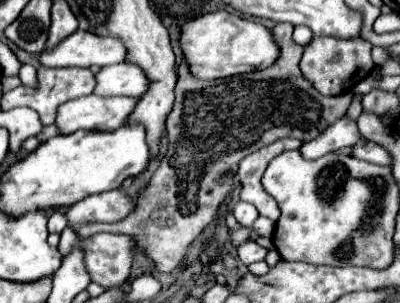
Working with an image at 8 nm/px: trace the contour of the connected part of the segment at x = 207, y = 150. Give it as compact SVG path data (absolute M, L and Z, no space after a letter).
M276 23L272 27L272 37L280 55L274 65L262 71L200 81L188 73L186 63L180 63L174 89L176 103L166 121L168 151L160 159L150 183L140 191L136 211L114 225L74 225L76 233L80 237L98 231L134 235L156 263L156 269L170 273L180 267L194 237L216 217L220 203L232 189L238 163L246 155L284 137L310 141L336 121L336 117L342 117L352 101L352 93L326 97L312 89L312 83L302 77L298 67L302 45L294 43L292 29L294 27L288 23Z

